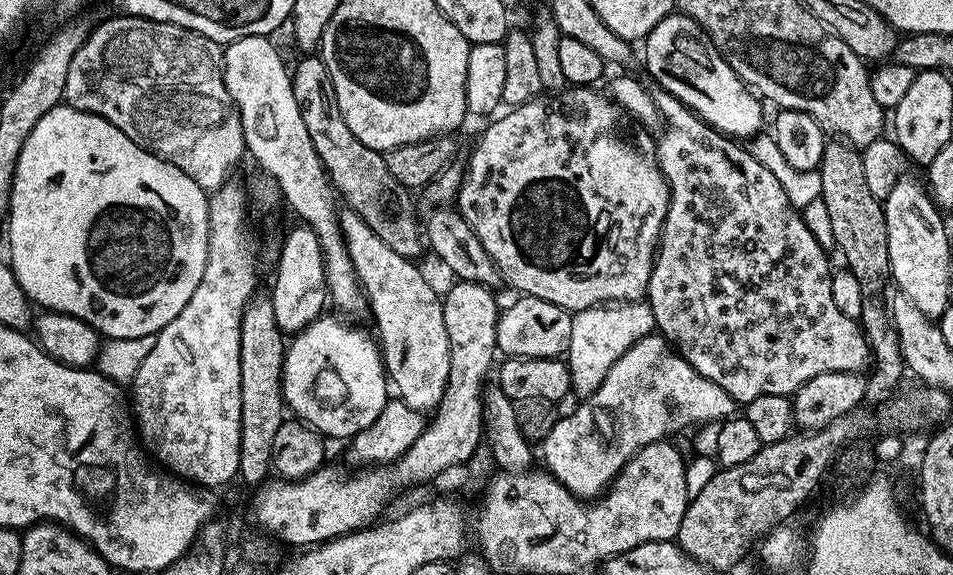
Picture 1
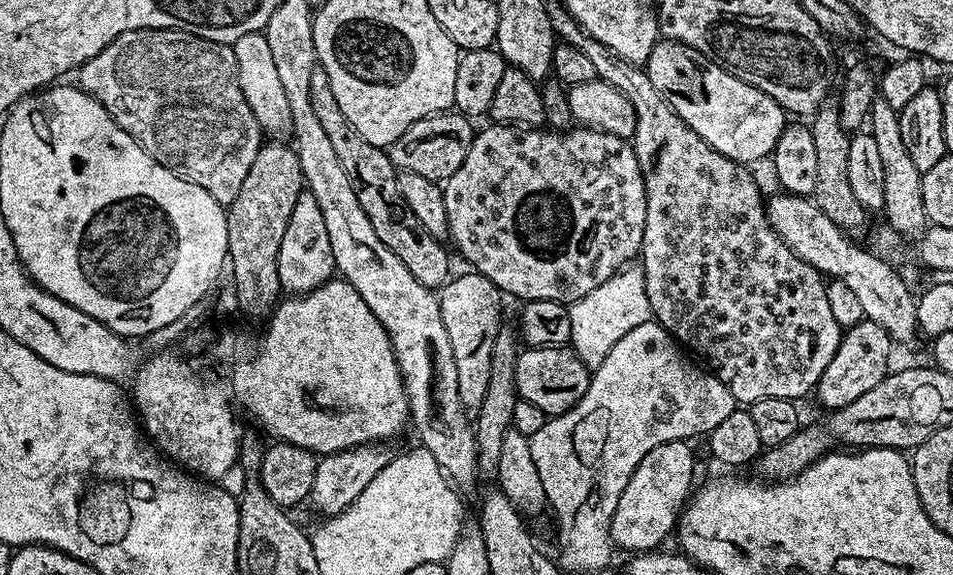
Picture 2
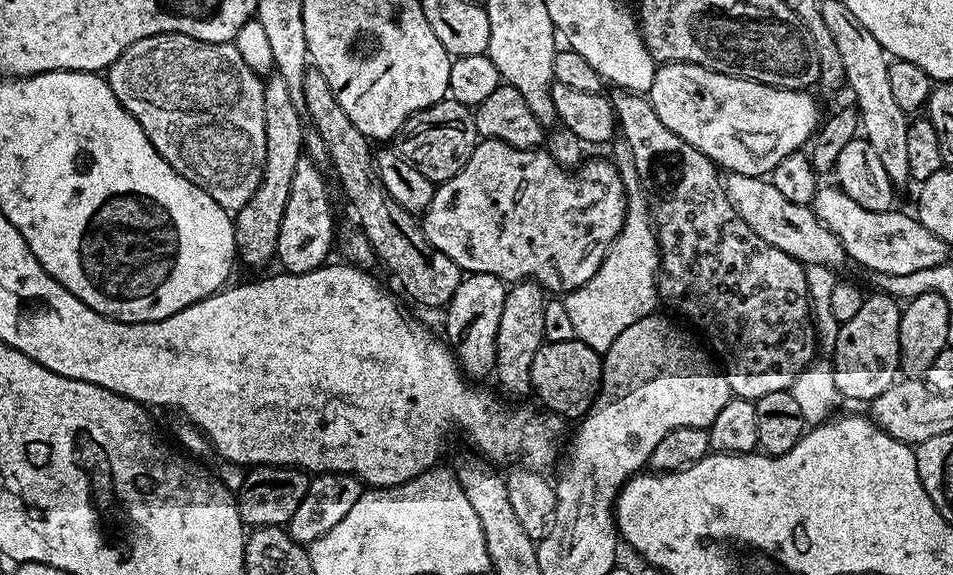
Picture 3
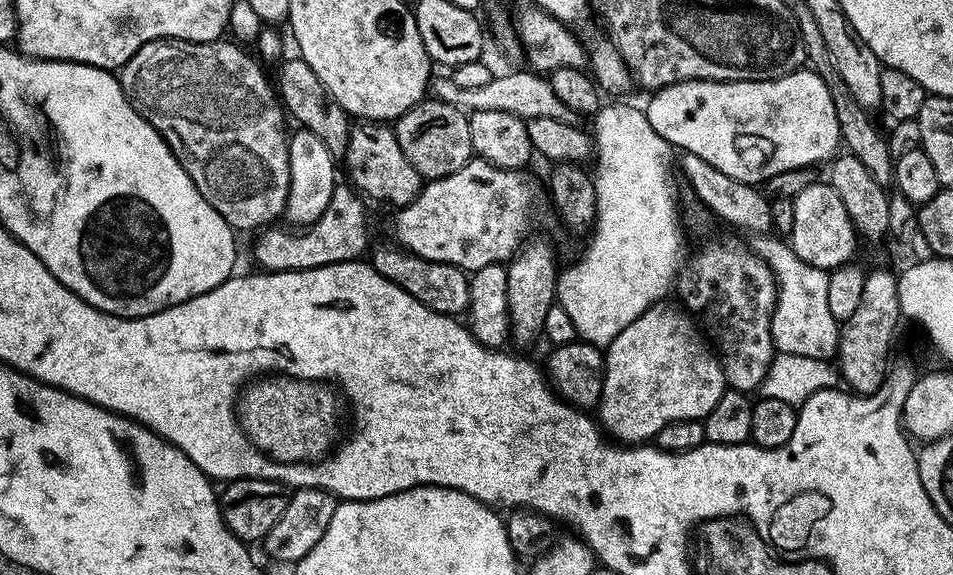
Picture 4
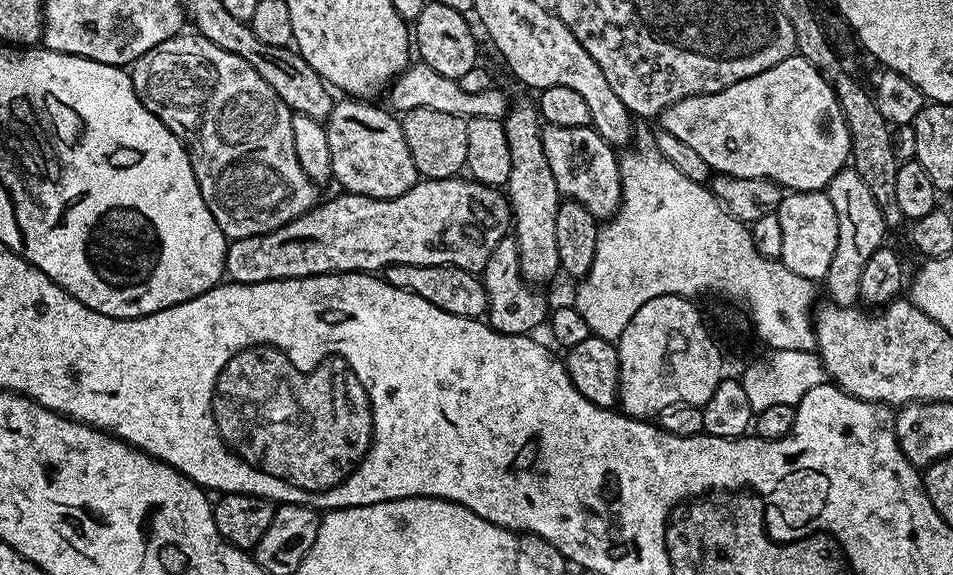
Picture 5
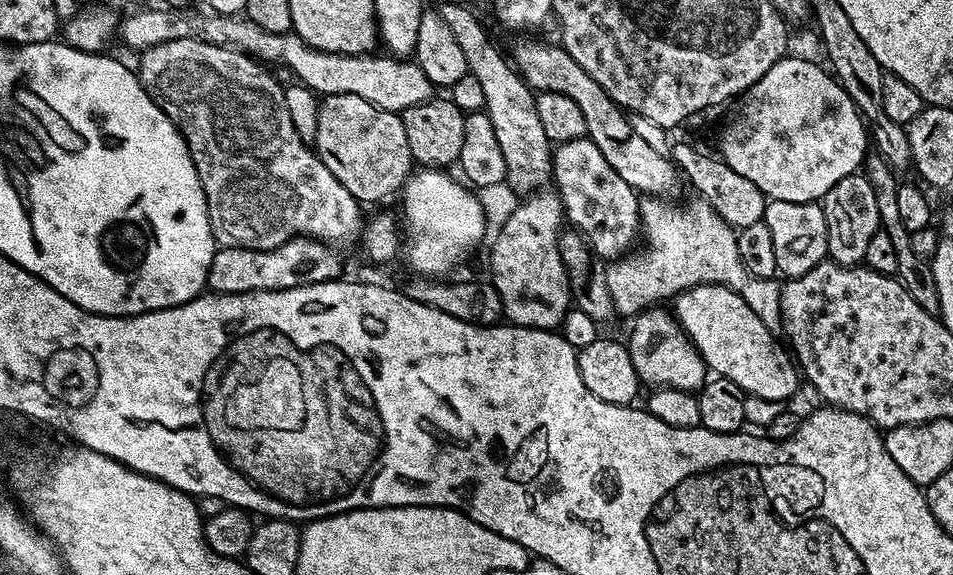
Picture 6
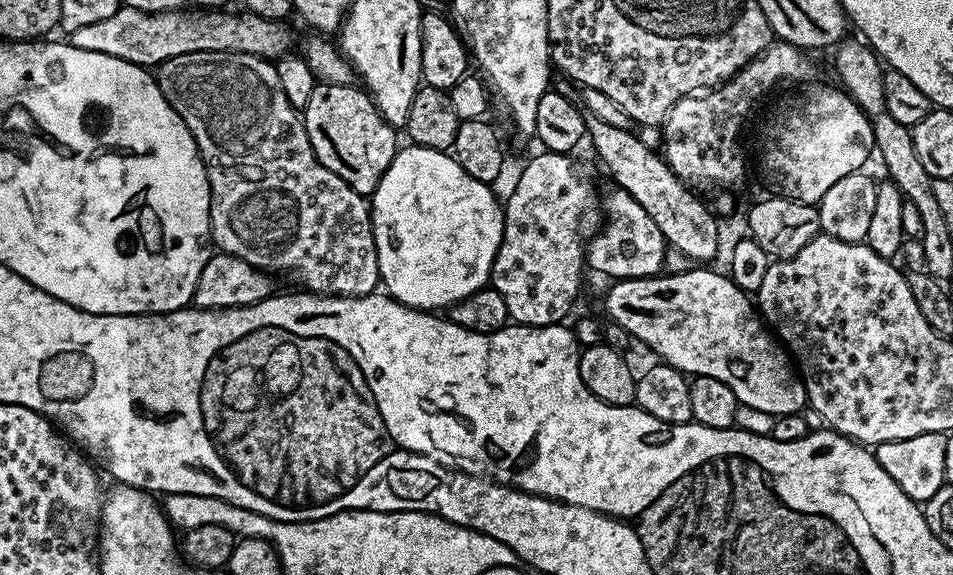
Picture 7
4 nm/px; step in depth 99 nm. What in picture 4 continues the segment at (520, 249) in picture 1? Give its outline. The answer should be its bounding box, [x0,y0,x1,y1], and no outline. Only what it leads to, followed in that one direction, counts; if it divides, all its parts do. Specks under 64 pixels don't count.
[396,158,536,274]

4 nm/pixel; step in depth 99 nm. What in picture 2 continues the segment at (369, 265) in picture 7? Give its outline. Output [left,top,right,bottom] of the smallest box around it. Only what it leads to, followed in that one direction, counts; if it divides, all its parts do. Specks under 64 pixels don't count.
[78,28,262,206]

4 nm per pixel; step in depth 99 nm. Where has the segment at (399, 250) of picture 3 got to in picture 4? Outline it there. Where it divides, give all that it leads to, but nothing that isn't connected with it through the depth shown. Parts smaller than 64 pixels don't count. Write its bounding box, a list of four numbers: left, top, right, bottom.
[274,58,472,317]

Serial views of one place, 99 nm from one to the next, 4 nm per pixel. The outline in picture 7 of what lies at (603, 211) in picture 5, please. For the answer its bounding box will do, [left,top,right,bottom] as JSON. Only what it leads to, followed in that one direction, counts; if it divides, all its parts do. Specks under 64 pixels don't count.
[586,187,670,281]

